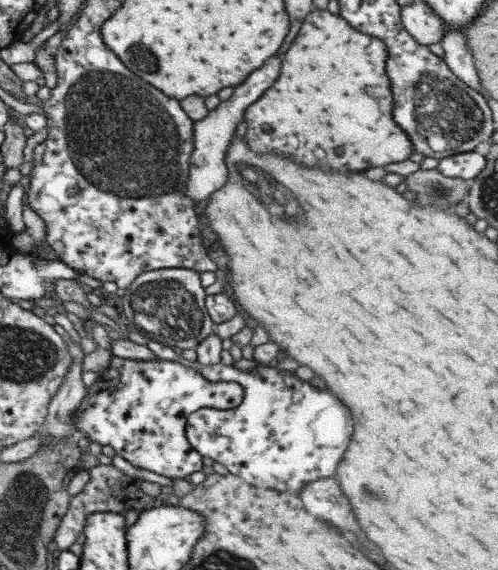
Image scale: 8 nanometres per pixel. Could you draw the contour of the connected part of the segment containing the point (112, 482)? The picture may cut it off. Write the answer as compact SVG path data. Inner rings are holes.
M101 464L89 468L88 472L89 482L80 493L71 497L68 510L55 532L53 540L62 551L69 550L70 546L76 542L78 534L83 532L84 526L86 526L86 518L94 512L116 512L116 514L122 515L126 512L136 512L136 514L140 514L154 508L154 497L145 494L140 487L144 479L126 476L114 467Z

